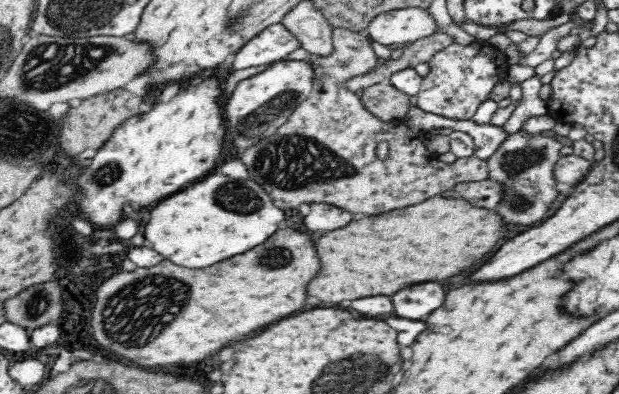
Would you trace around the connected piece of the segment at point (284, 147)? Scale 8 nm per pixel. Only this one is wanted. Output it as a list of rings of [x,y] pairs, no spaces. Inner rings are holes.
[[[333,28],[332,33],[334,49],[330,55],[322,57],[310,54],[307,57],[315,73],[310,97],[300,103],[272,135],[258,139],[244,151],[234,150],[234,158],[244,163],[248,169],[248,179],[256,181],[272,199],[284,201],[288,209],[298,209],[298,205],[302,203],[330,203],[350,213],[380,215],[392,209],[416,205],[446,191],[454,191],[457,183],[479,182],[489,178],[487,160],[473,154],[470,157],[456,158],[454,163],[444,163],[438,159],[438,154],[433,154],[426,148],[424,137],[427,133],[413,132],[405,123],[405,118],[384,121],[368,111],[361,97],[350,91],[345,83],[353,77],[372,71],[380,65],[382,59],[376,56],[372,39],[367,32]],[[380,142],[389,145],[389,154],[384,161],[376,156],[376,147]]]

